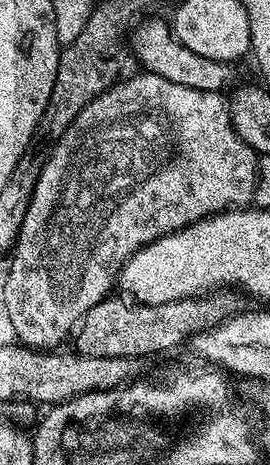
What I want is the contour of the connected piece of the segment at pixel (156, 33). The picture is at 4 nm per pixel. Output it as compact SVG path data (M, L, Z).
M145 17L144 21L130 35L130 50L141 62L143 69L149 74L162 76L162 80L170 80L174 84L186 84L186 88L198 88L202 92L224 92L237 85L237 67L230 62L206 60L206 56L198 56L198 52L190 52L186 44L182 44L172 33L172 27L160 18Z

